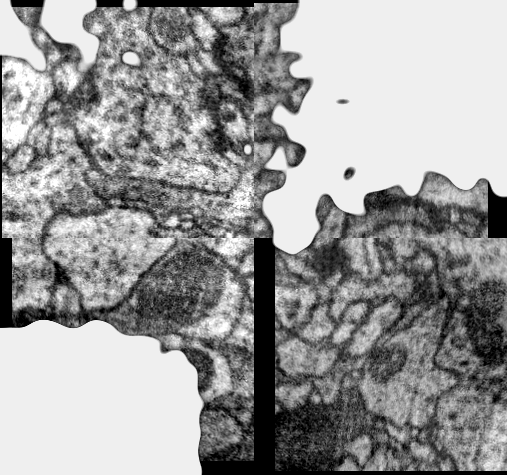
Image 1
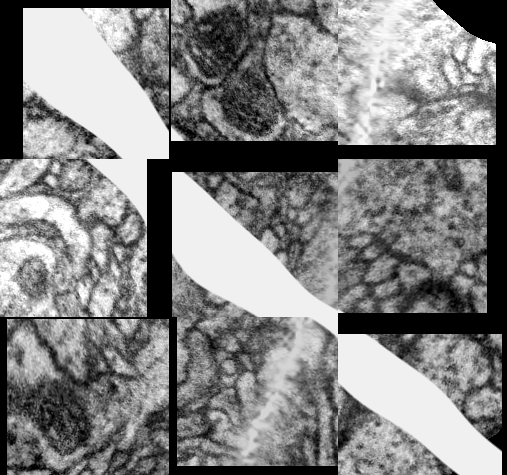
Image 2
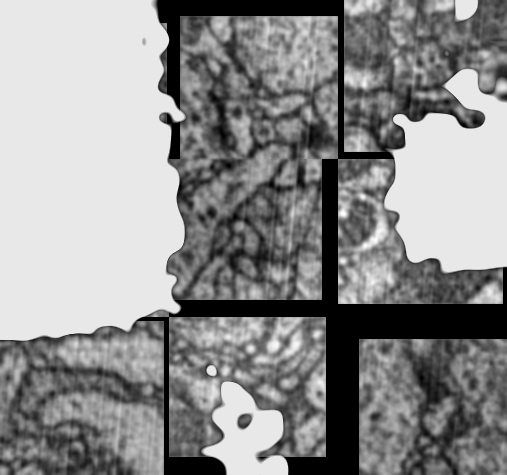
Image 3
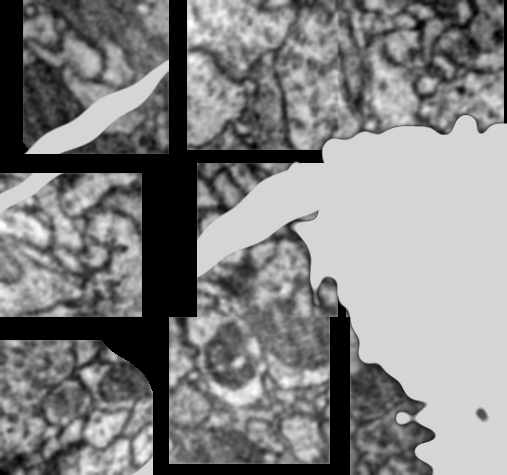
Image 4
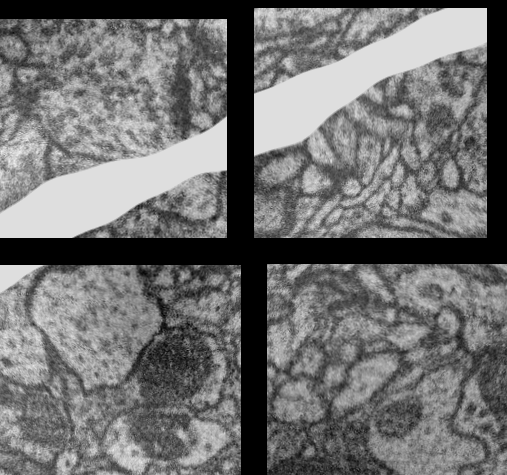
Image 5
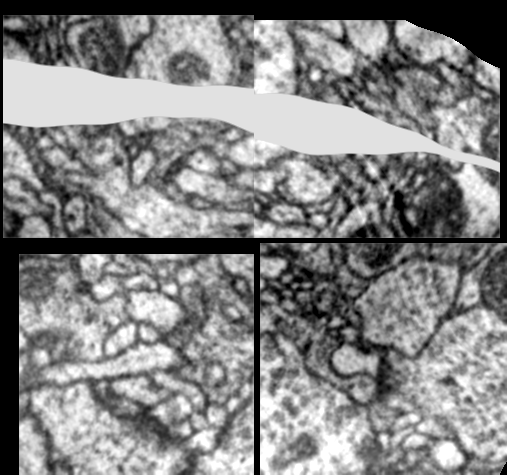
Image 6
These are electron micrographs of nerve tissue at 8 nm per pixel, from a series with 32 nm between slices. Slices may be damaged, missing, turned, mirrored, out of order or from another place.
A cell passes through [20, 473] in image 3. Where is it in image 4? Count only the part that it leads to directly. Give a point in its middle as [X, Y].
[25, 227]

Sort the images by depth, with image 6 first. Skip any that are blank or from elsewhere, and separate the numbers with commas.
6, 2, 5, 4, 1, 3

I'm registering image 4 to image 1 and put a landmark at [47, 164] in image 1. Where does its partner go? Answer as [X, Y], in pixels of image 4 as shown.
[263, 18]

